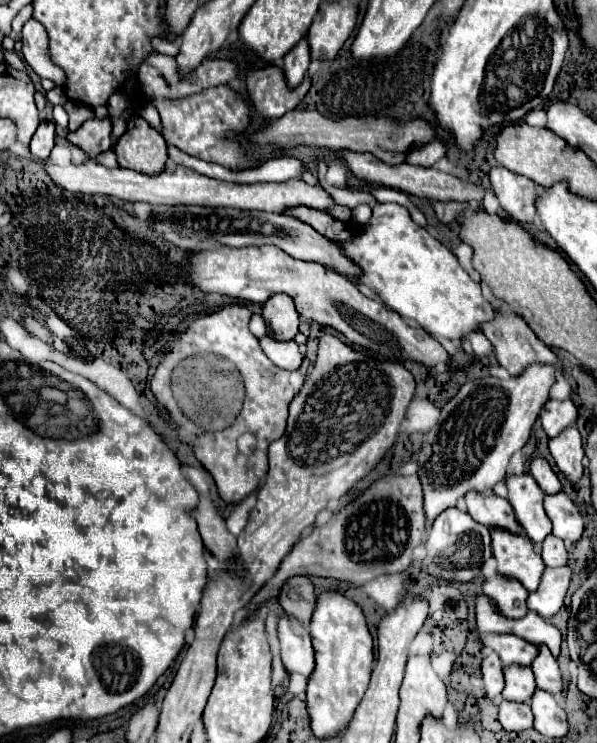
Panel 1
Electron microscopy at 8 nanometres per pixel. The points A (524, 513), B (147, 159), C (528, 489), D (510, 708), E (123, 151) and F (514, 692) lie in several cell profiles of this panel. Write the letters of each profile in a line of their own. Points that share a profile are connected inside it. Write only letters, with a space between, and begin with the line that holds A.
A C
B E
D
F

